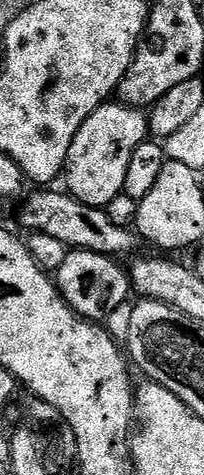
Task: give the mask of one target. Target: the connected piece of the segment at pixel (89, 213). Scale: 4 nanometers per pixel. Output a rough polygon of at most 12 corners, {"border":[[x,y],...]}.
{"border":[[43,187],[19,209],[28,234],[122,258],[131,229],[106,209]]}

